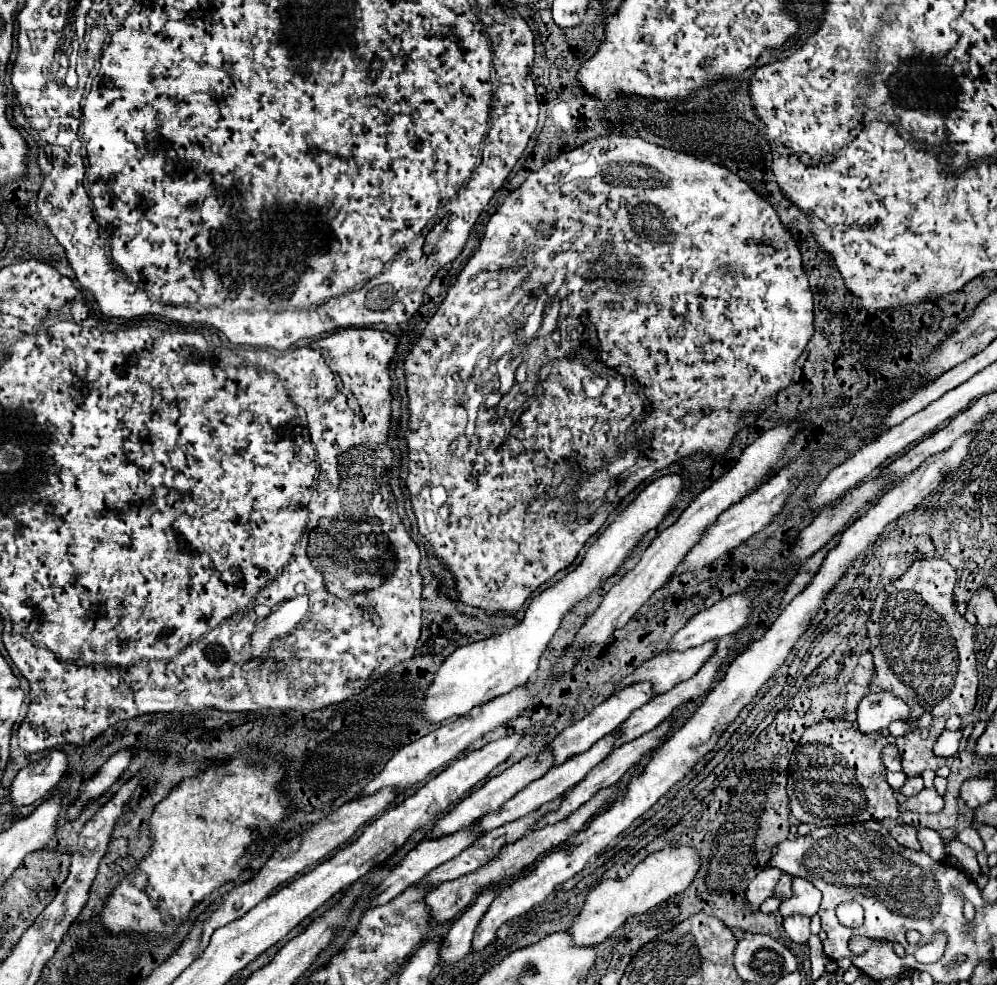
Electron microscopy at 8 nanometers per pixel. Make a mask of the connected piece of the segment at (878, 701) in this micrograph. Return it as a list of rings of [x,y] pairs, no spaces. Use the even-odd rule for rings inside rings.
[[[889,692],[869,694],[859,702],[857,708],[857,724],[863,734],[879,732],[887,728],[893,720],[907,720],[907,716],[909,706]]]

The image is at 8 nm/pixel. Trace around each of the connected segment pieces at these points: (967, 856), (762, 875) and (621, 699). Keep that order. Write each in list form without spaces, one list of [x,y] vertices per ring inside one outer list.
[[[953,840],[953,842],[949,842],[949,844],[947,844],[947,848],[949,848],[949,850],[951,850],[951,854],[961,862],[963,872],[967,872],[973,880],[981,874],[981,868],[979,868],[979,864],[977,864],[975,852],[971,852],[971,848],[969,848],[969,846],[961,844],[959,840]]]
[[[767,866],[755,876],[755,880],[751,880],[747,894],[745,894],[747,902],[751,904],[751,910],[757,910],[765,898],[773,896],[773,888],[777,886],[779,876],[781,876],[781,872],[777,868]]]
[[[639,682],[639,684],[631,684],[615,694],[611,694],[605,702],[601,702],[593,712],[589,712],[583,720],[579,720],[577,724],[565,728],[551,744],[551,754],[553,754],[553,766],[557,764],[563,764],[567,762],[567,756],[575,756],[579,752],[585,752],[589,750],[597,740],[601,740],[605,734],[611,734],[621,722],[625,722],[629,718],[629,714],[637,708],[641,708],[645,702],[649,702],[653,698],[653,692],[651,692],[651,684],[649,682]]]

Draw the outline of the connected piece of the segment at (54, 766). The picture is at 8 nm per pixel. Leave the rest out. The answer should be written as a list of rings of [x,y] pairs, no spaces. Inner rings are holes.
[[[51,750],[45,758],[25,766],[9,786],[13,806],[29,806],[43,798],[67,770],[67,756],[61,750]]]

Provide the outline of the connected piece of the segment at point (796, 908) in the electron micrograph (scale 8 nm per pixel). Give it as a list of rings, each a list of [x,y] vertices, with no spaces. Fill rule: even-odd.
[[[793,876],[793,898],[781,902],[779,914],[783,918],[787,918],[793,912],[799,912],[805,916],[815,916],[819,910],[819,904],[821,904],[819,890],[811,882],[803,880],[799,876]]]

